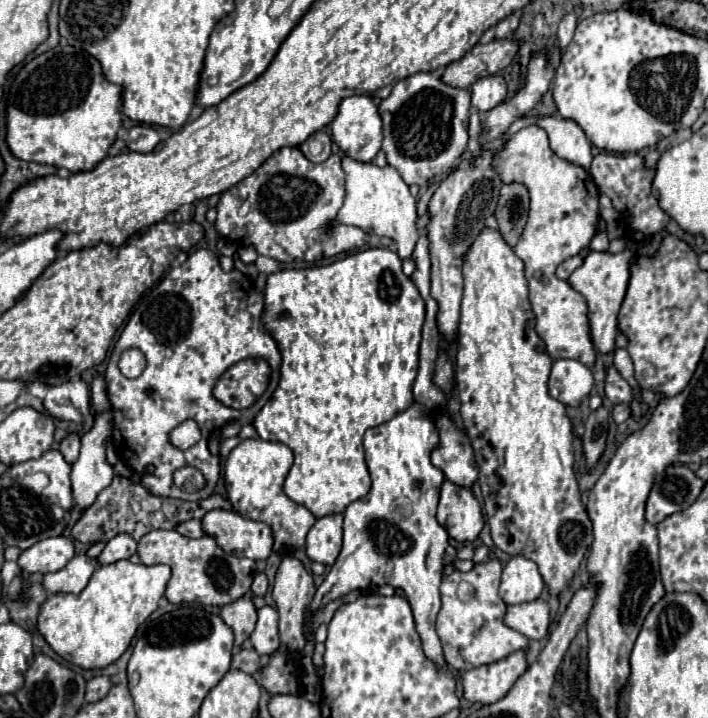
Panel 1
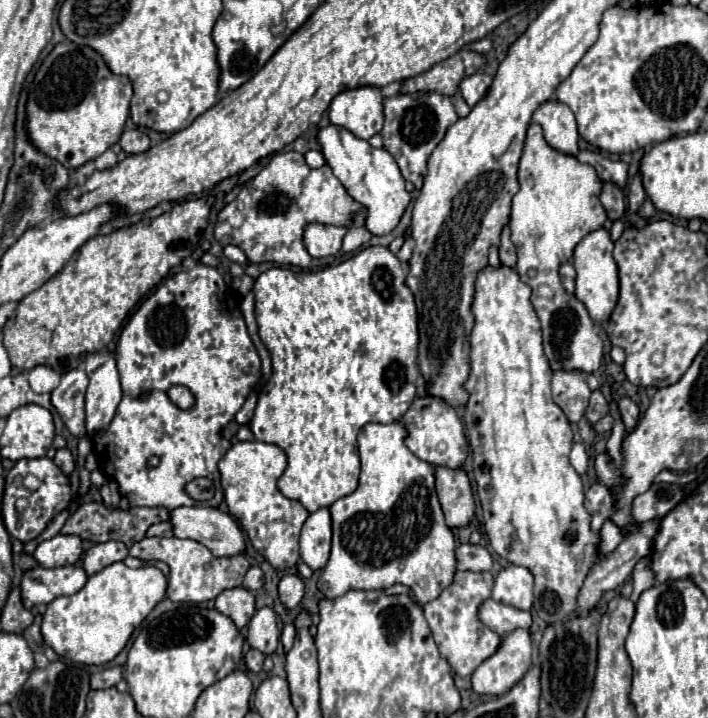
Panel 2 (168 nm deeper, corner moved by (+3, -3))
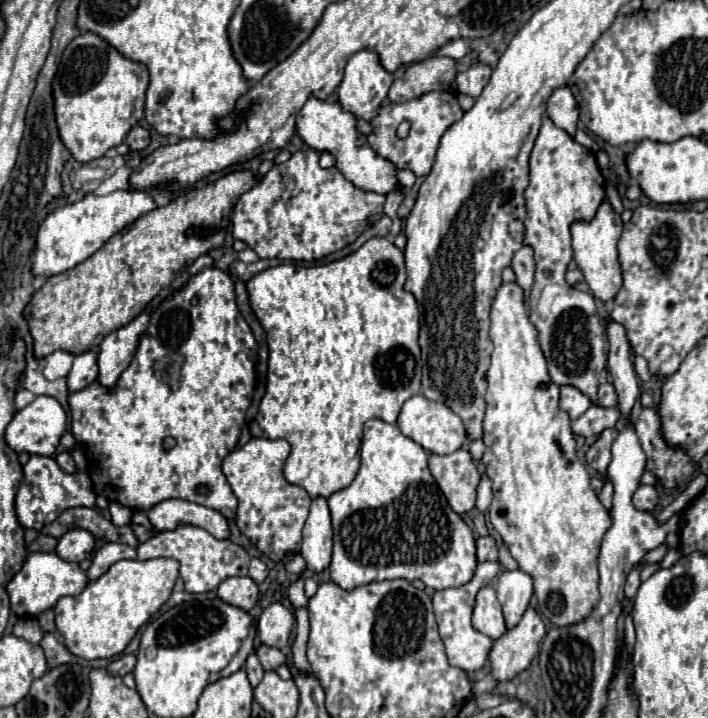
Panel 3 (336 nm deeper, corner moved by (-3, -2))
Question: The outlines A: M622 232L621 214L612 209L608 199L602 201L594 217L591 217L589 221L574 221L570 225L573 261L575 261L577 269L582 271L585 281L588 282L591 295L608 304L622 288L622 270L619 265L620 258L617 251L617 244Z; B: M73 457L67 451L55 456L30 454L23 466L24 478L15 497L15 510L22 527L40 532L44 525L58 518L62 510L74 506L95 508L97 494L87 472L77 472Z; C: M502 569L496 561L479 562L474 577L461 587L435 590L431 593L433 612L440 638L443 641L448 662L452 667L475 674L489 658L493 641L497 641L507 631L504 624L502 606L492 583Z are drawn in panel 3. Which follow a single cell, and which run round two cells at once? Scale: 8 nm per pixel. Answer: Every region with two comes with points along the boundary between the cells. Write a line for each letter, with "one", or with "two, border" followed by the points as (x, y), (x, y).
A: one
B: two, border (55, 456), (54, 459), (64, 470), (76, 472)
C: two, border (491, 584), (488, 583), (482, 586), (475, 593), (470, 622), (479, 632), (493, 640)

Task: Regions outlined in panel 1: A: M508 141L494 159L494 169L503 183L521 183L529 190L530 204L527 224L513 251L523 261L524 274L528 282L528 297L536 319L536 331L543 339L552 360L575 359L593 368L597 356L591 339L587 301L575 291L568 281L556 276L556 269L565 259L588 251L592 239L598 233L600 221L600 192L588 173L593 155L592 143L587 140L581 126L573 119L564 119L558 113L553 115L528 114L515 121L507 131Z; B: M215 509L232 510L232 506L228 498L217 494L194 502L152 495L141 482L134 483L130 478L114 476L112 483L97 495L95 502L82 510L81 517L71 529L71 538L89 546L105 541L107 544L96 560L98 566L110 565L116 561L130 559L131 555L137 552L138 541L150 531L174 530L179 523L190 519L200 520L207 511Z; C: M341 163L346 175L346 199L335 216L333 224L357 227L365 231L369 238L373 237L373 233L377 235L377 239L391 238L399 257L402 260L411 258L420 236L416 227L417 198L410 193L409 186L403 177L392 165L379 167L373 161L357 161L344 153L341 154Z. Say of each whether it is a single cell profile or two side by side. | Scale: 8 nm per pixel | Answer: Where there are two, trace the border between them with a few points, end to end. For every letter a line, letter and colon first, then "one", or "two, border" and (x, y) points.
A: two, border (508, 136), (528, 124), (540, 126), (546, 133), (550, 148), (556, 154), (587, 170)
B: two, border (106, 542), (113, 536), (121, 533), (128, 534), (137, 542)
C: one

